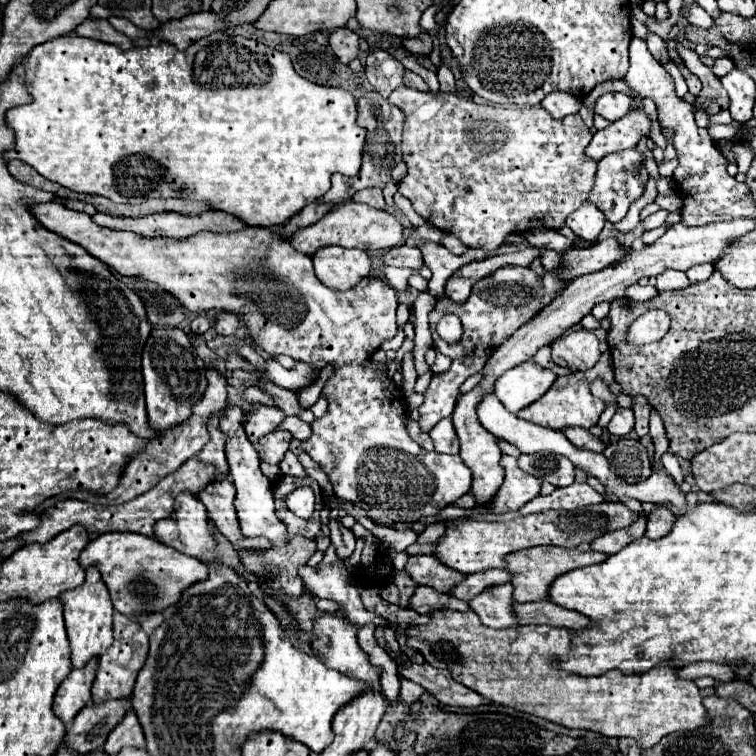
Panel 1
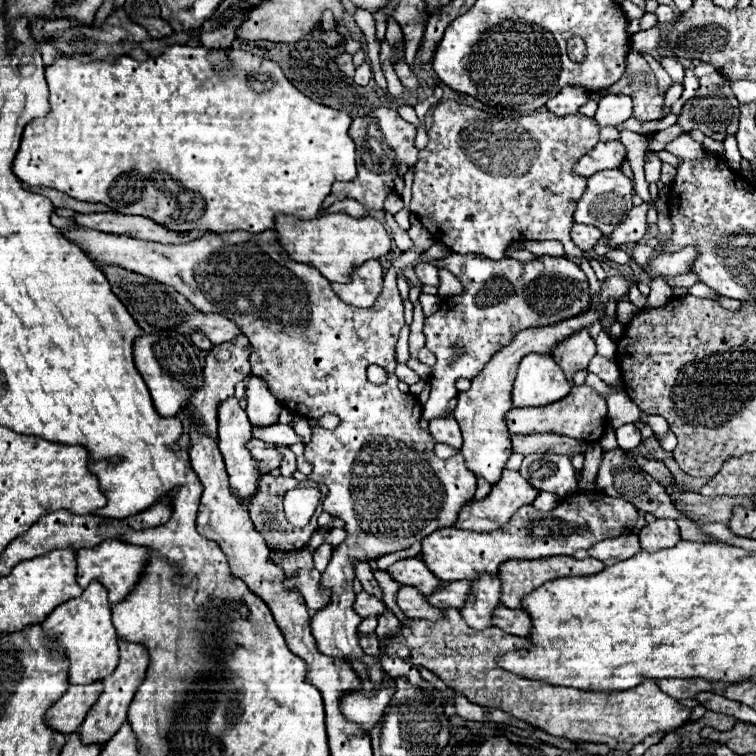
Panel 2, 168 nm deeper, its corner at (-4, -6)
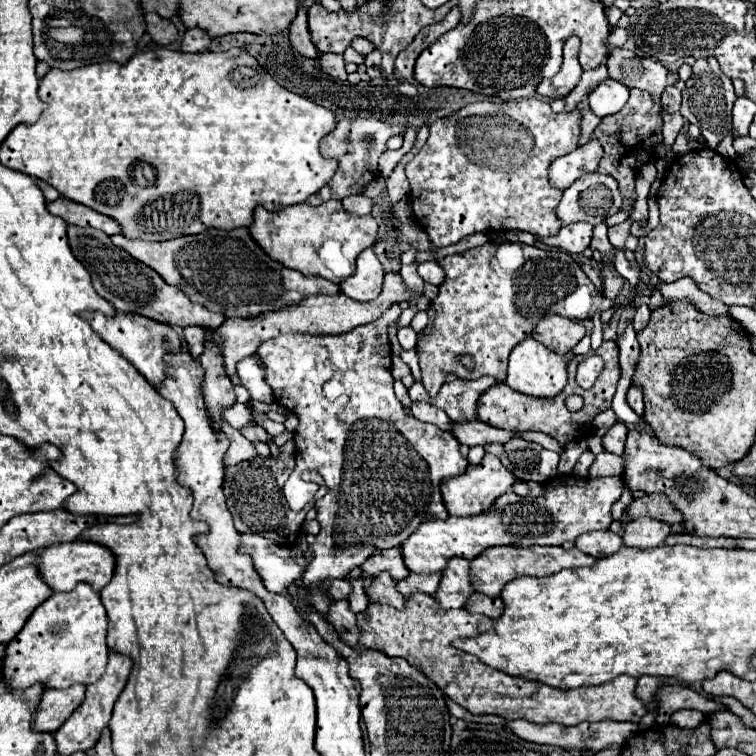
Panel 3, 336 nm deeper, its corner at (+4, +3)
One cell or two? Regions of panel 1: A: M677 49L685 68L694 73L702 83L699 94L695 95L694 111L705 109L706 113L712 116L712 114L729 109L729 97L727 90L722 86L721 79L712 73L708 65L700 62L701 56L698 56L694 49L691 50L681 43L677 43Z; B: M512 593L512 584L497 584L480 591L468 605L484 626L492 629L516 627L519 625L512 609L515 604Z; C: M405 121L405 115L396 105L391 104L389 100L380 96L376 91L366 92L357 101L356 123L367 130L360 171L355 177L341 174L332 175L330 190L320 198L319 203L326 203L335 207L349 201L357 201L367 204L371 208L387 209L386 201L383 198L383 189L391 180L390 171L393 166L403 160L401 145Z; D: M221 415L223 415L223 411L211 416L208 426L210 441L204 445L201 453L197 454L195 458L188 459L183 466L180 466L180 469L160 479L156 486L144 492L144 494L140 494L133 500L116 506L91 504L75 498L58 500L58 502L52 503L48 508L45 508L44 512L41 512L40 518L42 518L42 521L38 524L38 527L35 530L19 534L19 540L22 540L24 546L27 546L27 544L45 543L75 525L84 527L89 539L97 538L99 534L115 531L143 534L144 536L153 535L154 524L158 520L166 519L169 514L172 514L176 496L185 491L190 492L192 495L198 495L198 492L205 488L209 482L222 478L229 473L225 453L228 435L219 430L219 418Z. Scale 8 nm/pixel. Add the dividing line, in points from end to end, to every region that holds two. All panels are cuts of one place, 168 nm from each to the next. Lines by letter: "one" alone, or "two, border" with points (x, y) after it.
A: one
B: one
C: two, border (382, 189), (379, 187), (360, 189), (352, 197), (353, 200)
D: one

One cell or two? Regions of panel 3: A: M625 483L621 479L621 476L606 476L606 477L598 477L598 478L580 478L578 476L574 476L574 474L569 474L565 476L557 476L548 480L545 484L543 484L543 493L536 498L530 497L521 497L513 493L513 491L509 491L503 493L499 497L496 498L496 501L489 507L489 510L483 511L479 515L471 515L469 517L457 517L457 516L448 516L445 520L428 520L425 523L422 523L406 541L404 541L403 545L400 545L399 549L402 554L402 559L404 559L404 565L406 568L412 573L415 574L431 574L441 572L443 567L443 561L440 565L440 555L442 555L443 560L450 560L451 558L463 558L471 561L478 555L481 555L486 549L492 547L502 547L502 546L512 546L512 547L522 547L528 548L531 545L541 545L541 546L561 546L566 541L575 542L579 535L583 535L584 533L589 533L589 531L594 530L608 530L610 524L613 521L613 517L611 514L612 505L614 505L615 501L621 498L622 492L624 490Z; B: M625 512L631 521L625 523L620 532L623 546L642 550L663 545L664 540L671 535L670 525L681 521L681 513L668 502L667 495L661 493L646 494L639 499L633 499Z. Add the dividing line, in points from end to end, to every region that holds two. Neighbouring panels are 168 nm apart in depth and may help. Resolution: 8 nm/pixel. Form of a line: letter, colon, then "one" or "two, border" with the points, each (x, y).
A: one
B: two, border (631, 520), (647, 516), (659, 519), (669, 525)

